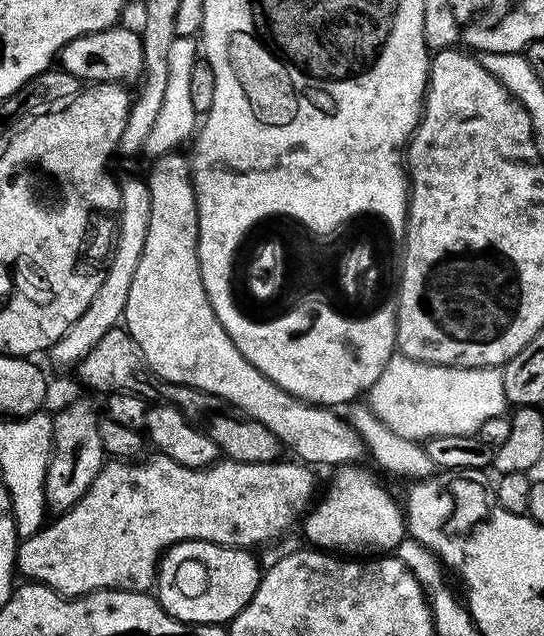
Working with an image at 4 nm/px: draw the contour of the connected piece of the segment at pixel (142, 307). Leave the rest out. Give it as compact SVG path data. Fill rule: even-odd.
M174 152L163 154L154 159L155 167L151 170L151 178L148 179L148 186L151 192L151 203L149 204L149 236L145 236L145 252L141 252L141 264L137 264L137 272L133 275L133 288L129 288L129 300L125 304L125 312L123 313L123 322L131 339L135 341L139 351L142 352L143 358L151 366L151 370L165 379L166 382L176 382L182 386L192 386L198 390L209 392L213 396L223 398L230 402L232 406L243 410L249 416L253 416L253 420L257 420L261 424L265 424L265 428L269 428L279 437L280 443L284 447L287 446L292 450L294 457L304 464L314 464L319 466L331 466L330 468L342 468L348 464L355 464L360 461L359 457L365 454L363 442L359 438L359 433L355 431L355 427L351 425L346 417L343 418L342 413L336 412L334 409L325 406L316 406L313 402L302 402L300 398L294 398L289 392L285 392L277 384L273 384L273 380L269 380L265 375L259 371L256 366L249 360L245 360L245 356L233 344L233 340L225 332L225 328L217 320L217 316L213 312L213 308L209 304L206 292L203 291L203 283L199 281L198 277L191 276L187 278L187 273L198 271L199 268L199 227L197 225L197 215L195 212L195 179L193 177L193 162L190 157L187 158L181 154L183 152Z

